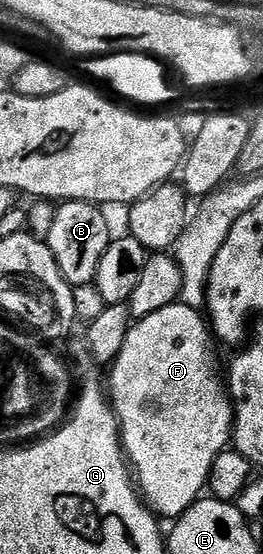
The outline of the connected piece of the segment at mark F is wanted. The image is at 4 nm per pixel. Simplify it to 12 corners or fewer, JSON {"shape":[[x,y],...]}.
{"shape":[[138,320],[109,402],[144,503],[207,491],[235,408],[208,320]]}

